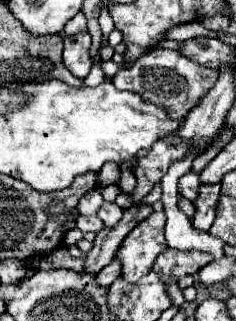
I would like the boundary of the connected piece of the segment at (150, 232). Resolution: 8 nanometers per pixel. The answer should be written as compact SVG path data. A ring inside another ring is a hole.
M153 211L145 221L141 221L141 225L137 225L137 229L133 229L125 237L121 249L117 251L117 257L121 259L123 265L121 277L125 281L137 283L151 271L157 255L167 247L163 229L165 229L165 213Z

